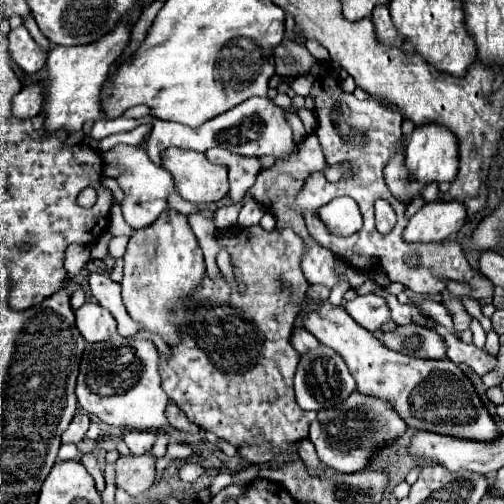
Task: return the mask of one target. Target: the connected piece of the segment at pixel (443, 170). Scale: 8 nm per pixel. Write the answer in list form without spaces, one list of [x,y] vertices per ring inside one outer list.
[[[420,125],[414,133],[406,139],[406,167],[412,177],[424,185],[436,181],[454,181],[458,173],[458,153],[456,153],[456,139],[448,129],[440,129],[440,125]]]

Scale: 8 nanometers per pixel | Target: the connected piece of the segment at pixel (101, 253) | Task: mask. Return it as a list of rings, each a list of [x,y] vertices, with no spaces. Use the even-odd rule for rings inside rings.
[[[104,233],[94,245],[90,245],[90,261],[96,259],[104,259],[108,255],[108,241],[110,241],[110,233]]]

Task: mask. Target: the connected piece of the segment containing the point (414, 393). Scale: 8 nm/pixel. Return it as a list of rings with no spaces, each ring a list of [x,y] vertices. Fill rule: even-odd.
[[[312,301],[308,307],[300,309],[300,315],[304,327],[312,331],[320,343],[332,347],[344,357],[352,377],[358,383],[358,391],[386,399],[410,427],[476,441],[492,441],[500,437],[496,421],[480,403],[474,385],[452,361],[416,359],[396,353],[384,347],[370,331],[360,327],[344,307],[332,305],[328,301]]]

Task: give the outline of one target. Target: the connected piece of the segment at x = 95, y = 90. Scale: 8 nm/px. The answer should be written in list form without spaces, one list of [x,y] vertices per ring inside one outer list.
[[[124,15],[124,21],[116,25],[116,29],[100,41],[94,41],[92,45],[76,45],[76,47],[60,47],[56,45],[52,53],[48,55],[46,67],[48,67],[48,77],[46,77],[46,131],[58,131],[64,129],[68,133],[80,131],[88,119],[101,119],[102,105],[100,105],[100,87],[104,85],[108,71],[116,57],[124,53],[124,45],[128,45],[130,37],[130,15]]]

